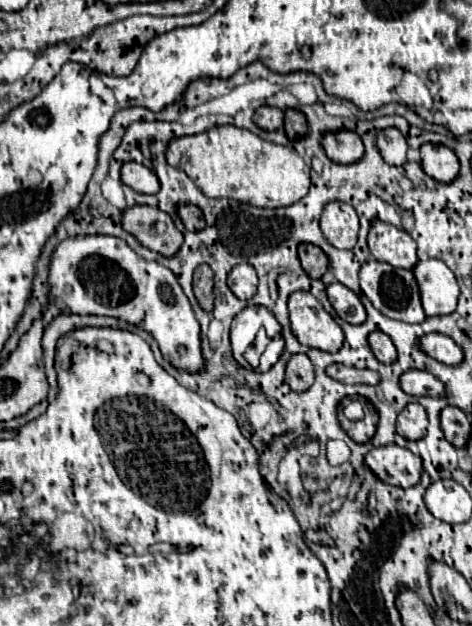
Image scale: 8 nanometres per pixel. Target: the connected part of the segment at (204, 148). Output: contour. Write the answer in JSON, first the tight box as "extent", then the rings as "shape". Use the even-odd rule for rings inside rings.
{"extent":[166,125,310,207],"shape":[[[234,125],[178,137],[168,145],[166,159],[172,167],[182,169],[206,197],[242,199],[242,203],[254,207],[288,207],[300,201],[310,187],[310,169],[306,169],[308,165],[292,147],[266,143],[248,129],[238,129]],[[252,145],[256,145],[256,151],[262,145],[264,153],[250,153]]]}

